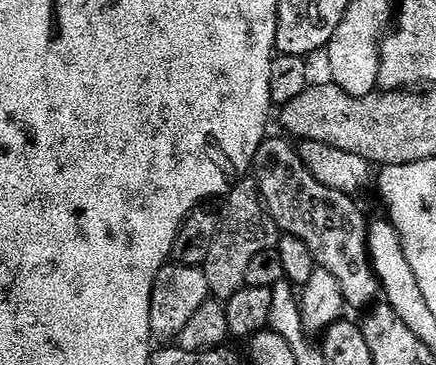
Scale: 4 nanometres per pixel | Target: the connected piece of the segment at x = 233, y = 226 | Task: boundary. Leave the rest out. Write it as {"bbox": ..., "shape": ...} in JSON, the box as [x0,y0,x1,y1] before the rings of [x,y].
{"bbox":[201,187,281,303],"shape":[[[239,187],[226,194],[223,203],[223,214],[220,212],[217,217],[219,226],[213,235],[209,255],[205,255],[201,268],[205,275],[205,283],[209,283],[210,296],[214,300],[226,303],[244,287],[245,270],[250,261],[256,255],[261,255],[261,251],[278,246],[281,231],[267,214],[258,192],[246,193]]]}

